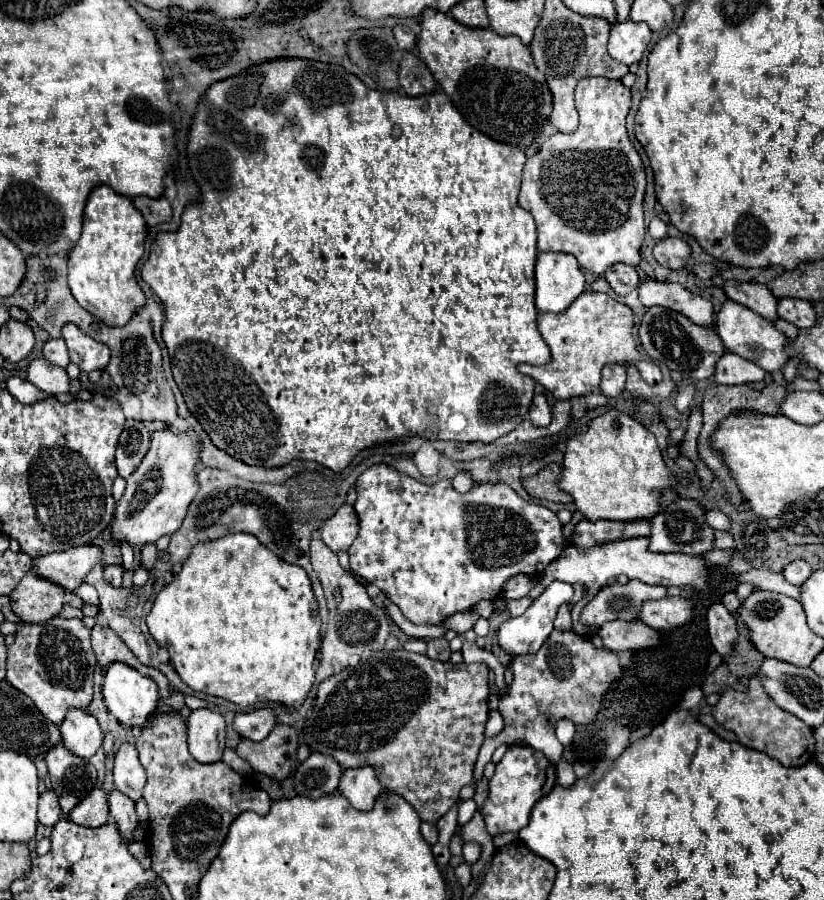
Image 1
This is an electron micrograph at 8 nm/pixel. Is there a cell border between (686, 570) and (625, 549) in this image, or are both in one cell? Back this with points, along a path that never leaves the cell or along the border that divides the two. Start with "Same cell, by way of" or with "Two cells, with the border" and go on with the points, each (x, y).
Same cell, by way of (659, 567), (630, 544)

